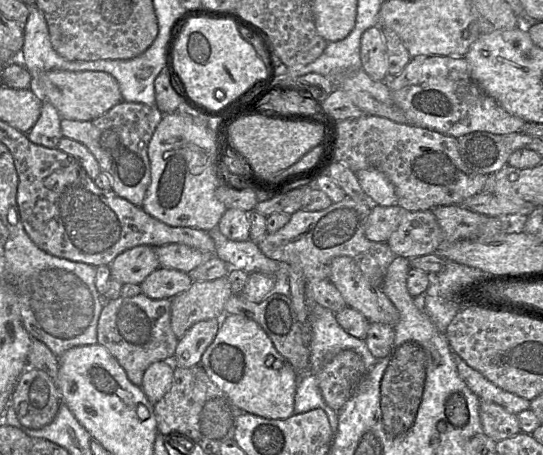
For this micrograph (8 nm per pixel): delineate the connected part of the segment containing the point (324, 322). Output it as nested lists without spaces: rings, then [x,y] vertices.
[[[309,302],[310,308],[310,372],[317,374],[335,354],[351,349],[357,352],[365,366],[371,369],[379,360],[369,351],[364,340],[348,334],[337,322],[335,313]]]

